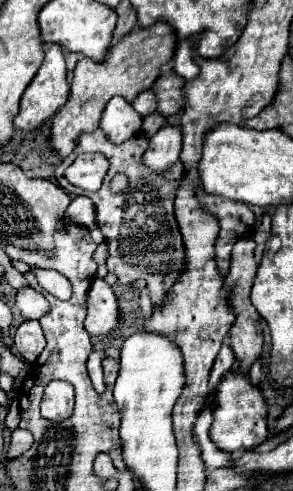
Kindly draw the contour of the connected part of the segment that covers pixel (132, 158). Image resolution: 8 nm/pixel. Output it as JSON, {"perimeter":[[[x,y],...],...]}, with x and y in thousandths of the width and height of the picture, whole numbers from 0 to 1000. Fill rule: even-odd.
{"perimeter":[[[328,265],[314,273],[280,273],[259,305],[232,322],[218,322],[212,334],[191,342],[191,367],[225,391],[259,399],[287,395],[321,411],[328,452],[341,456],[341,468],[362,477],[362,493],[375,501],[375,521],[362,530],[369,554],[396,558],[403,574],[416,578],[478,566],[498,570],[519,615],[553,615],[567,595],[587,587],[587,578],[601,574],[601,566],[628,546],[628,501],[594,444],[594,399],[621,371],[628,342],[621,330],[601,330],[560,350],[519,350],[485,334],[485,314],[498,305],[505,305],[505,281],[485,269],[471,269],[410,297],[382,293],[348,265]],[[280,310],[348,310],[375,326],[375,346],[334,391],[273,387],[218,363],[218,346],[246,334],[253,318]],[[403,350],[437,358],[437,379],[410,395],[389,395],[375,387],[375,367]],[[334,424],[341,424],[341,440],[334,440]]]}

